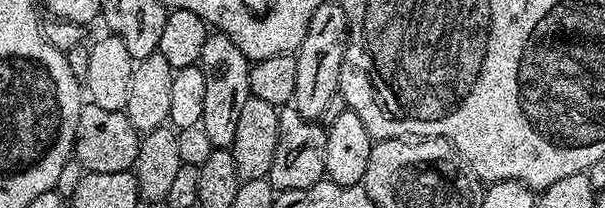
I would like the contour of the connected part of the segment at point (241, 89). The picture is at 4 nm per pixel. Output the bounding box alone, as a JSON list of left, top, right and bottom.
[197,33,252,148]

